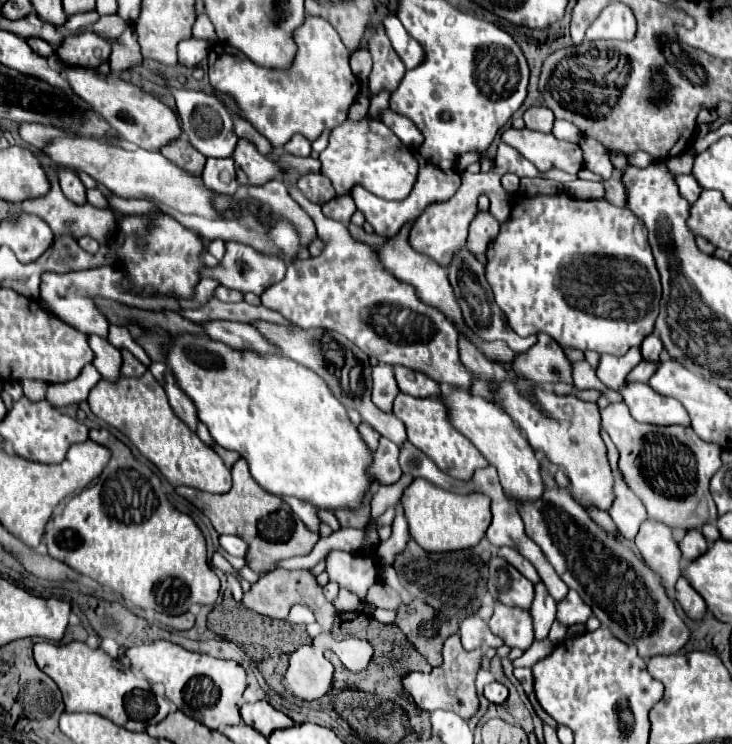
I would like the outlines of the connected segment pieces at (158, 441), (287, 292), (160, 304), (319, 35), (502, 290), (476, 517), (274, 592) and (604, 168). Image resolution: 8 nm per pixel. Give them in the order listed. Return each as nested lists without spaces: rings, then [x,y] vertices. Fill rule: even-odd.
[[[149,371],[137,379],[121,377],[115,383],[101,379],[89,391],[87,401],[91,411],[125,433],[133,445],[157,465],[173,487],[187,485],[209,493],[227,493],[231,489],[231,471],[225,467],[223,459],[211,447],[205,447],[195,431],[189,431],[189,427],[181,423],[167,401],[165,389]]]
[[[287,185],[287,189],[315,221],[317,233],[325,241],[325,249],[319,257],[291,261],[287,265],[285,279],[271,285],[261,295],[261,303],[279,311],[301,329],[341,333],[379,363],[423,371],[445,387],[444,395],[449,395],[456,387],[469,388],[471,374],[459,359],[459,335],[453,323],[449,323],[449,319],[445,319],[445,315],[441,315],[435,307],[421,303],[413,287],[397,283],[389,271],[381,271],[381,263],[373,259],[373,247],[355,241],[343,223],[327,219],[321,213],[321,207],[311,203],[297,187]]]
[[[111,265],[105,267],[97,267],[97,269],[85,269],[85,271],[69,271],[69,273],[53,273],[53,271],[45,271],[41,275],[41,299],[51,307],[51,311],[63,319],[65,323],[69,323],[71,327],[75,327],[77,331],[85,333],[85,335],[99,335],[103,339],[107,339],[107,329],[109,329],[109,321],[103,315],[103,311],[95,305],[93,297],[105,297],[111,301],[117,301],[121,305],[127,307],[137,307],[137,309],[147,309],[147,311],[179,311],[179,309],[197,309],[197,305],[203,305],[205,299],[211,299],[215,289],[221,283],[217,283],[215,279],[201,279],[201,283],[195,289],[195,297],[193,299],[175,299],[175,297],[137,297],[137,295],[129,295],[127,293],[127,279],[123,279],[123,273]]]
[[[307,15],[303,25],[293,31],[293,41],[297,53],[287,69],[259,67],[227,43],[215,43],[209,51],[209,83],[229,93],[239,103],[243,117],[265,135],[275,149],[283,149],[295,133],[315,141],[325,129],[341,125],[347,119],[347,109],[361,91],[359,79],[349,67],[349,51],[325,19]]]
[[[561,191],[557,195],[535,195],[535,197],[525,197],[525,195],[511,195],[513,197],[513,209],[511,209],[511,217],[509,221],[505,221],[501,225],[499,235],[495,237],[495,241],[489,243],[487,247],[487,263],[485,263],[485,277],[487,283],[493,289],[495,301],[501,307],[501,311],[505,313],[509,325],[513,327],[513,331],[521,337],[529,337],[529,335],[539,335],[545,333],[549,337],[553,337],[559,345],[563,347],[575,347],[575,349],[591,349],[597,353],[607,353],[607,355],[625,355],[631,347],[639,347],[641,341],[653,333],[655,327],[655,319],[659,315],[659,301],[661,301],[661,281],[659,281],[659,271],[655,267],[655,259],[651,253],[651,247],[647,243],[647,229],[645,225],[639,221],[639,217],[629,211],[627,207],[615,207],[611,205],[607,199],[589,199],[589,201],[581,201],[571,197],[569,193]]]
[[[421,477],[413,479],[413,483],[405,489],[401,497],[401,505],[409,521],[411,537],[425,551],[433,551],[433,553],[473,547],[473,543],[479,543],[483,539],[491,523],[491,499],[487,495],[481,493],[459,495],[453,491],[445,491]]]
[[[279,567],[279,569],[271,571],[271,573],[267,573],[267,575],[259,577],[259,581],[251,585],[251,591],[243,593],[241,605],[255,611],[255,613],[269,615],[273,619],[285,619],[293,605],[305,605],[311,611],[315,611],[315,615],[319,617],[319,621],[327,629],[331,627],[331,621],[335,617],[333,605],[323,599],[323,589],[317,583],[317,577],[309,569],[281,569]]]
[[[583,137],[579,141],[579,145],[581,145],[583,155],[585,155],[585,167],[591,169],[593,173],[603,175],[605,179],[609,179],[613,169],[612,162],[609,161],[609,151],[601,143],[593,141],[591,137]]]

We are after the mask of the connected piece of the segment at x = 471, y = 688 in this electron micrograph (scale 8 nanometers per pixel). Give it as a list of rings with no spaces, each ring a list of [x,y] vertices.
[[[451,635],[445,641],[443,647],[443,665],[433,669],[429,675],[421,675],[417,671],[411,671],[407,675],[403,675],[401,683],[403,689],[413,697],[415,705],[423,711],[435,711],[435,709],[443,709],[443,711],[453,711],[463,719],[471,719],[477,711],[479,711],[479,697],[477,697],[477,689],[475,689],[475,677],[477,671],[481,667],[481,649],[475,651],[465,651],[461,647],[459,635]]]

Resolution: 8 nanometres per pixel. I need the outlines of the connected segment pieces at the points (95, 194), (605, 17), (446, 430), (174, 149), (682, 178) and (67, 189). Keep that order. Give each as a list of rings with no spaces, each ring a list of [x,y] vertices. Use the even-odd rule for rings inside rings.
[[[87,189],[87,203],[93,205],[93,207],[99,207],[99,209],[107,209],[109,207],[105,195],[99,189]]]
[[[609,3],[595,23],[587,29],[587,39],[619,39],[629,41],[635,35],[635,17],[623,3]],[[607,9],[607,11],[605,11]]]
[[[399,393],[393,403],[393,413],[405,423],[409,441],[415,447],[419,447],[425,455],[429,455],[441,471],[467,481],[475,469],[489,465],[487,459],[473,447],[473,443],[451,425],[447,407],[443,405],[443,401],[439,397],[421,399],[421,397],[411,397],[407,393]]]
[[[185,133],[177,137],[173,143],[161,147],[161,153],[181,169],[189,171],[191,175],[201,175],[205,167],[205,157],[185,139]]]
[[[677,175],[677,185],[679,185],[679,193],[681,197],[685,197],[691,205],[699,199],[701,195],[701,185],[697,183],[697,179],[693,179],[693,175]]]
[[[65,167],[59,169],[59,185],[65,193],[65,197],[77,205],[85,203],[85,187],[81,183],[81,179],[77,177],[75,171],[69,171]]]

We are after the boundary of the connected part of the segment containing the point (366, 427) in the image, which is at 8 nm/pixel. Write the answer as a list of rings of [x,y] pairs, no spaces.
[[[361,423],[359,425],[359,431],[361,431],[361,435],[363,435],[363,439],[365,439],[365,443],[369,443],[369,449],[371,451],[375,451],[377,449],[377,445],[379,445],[379,431],[375,429],[375,427],[371,427],[369,423]]]

